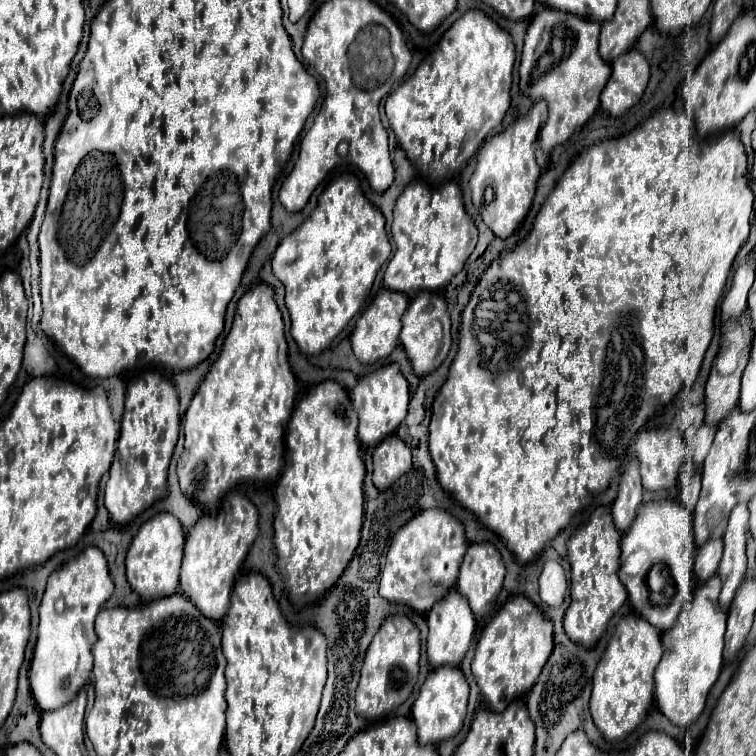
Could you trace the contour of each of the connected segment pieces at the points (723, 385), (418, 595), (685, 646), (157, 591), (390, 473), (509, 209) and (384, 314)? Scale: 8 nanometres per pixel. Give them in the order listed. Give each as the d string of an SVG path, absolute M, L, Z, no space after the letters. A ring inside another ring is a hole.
M745 344L743 352L741 352L741 362L739 362L737 370L729 376L719 376L715 370L711 370L707 386L705 386L705 402L707 402L705 422L717 426L719 420L725 418L737 406L739 382L741 382L743 370L747 366L749 352L751 352L751 344Z
M429 508L429 512L421 512L421 516L413 516L391 540L385 568L379 582L379 594L397 604L407 604L417 612L427 612L437 598L443 596L445 590L453 588L457 582L459 564L463 562L463 554L467 550L467 540L463 532L463 524L453 520L451 514L439 508ZM439 580L439 588L433 582Z
M715 574L695 590L689 606L689 620L677 620L677 624L661 636L663 658L654 674L654 700L658 709L679 726L689 726L701 714L707 694L721 672L727 614L717 604L719 592L721 580Z
M169 512L155 514L139 528L139 532L135 534L135 538L129 546L125 566L127 566L127 580L129 580L131 588L141 596L141 600L151 602L151 600L177 592L183 544L185 544L185 532L183 532L179 520Z
M387 436L373 452L373 484L377 490L389 488L411 468L411 450L397 436Z
M535 102L531 110L523 116L519 116L507 130L491 136L485 140L485 144L477 152L477 164L471 176L471 196L473 204L479 210L483 222L499 236L507 238L515 232L519 222L527 216L533 196L535 196L535 186L541 174L539 164L535 162L535 142L539 136L539 128L545 120L547 104L545 102ZM491 186L493 190L493 200L485 200L485 188Z
M379 292L373 300L373 304L361 312L361 316L355 322L353 334L351 334L351 346L361 364L373 364L377 360L387 358L393 348L399 344L399 330L401 330L401 316L407 310L407 296L401 292Z

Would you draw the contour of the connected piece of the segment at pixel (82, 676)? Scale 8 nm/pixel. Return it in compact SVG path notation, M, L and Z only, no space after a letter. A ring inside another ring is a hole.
M97 546L85 548L79 556L57 568L49 580L39 606L39 636L31 662L31 692L41 710L55 710L67 704L75 692L89 682L93 668L93 644L97 634L93 628L101 606L111 598L113 582L109 576L105 554Z

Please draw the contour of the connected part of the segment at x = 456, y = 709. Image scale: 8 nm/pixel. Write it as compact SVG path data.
M441 666L437 670L433 670L429 674L429 678L425 680L425 684L421 686L419 698L415 700L415 704L411 708L413 720L417 724L419 744L423 744L423 746L425 744L439 744L441 740L455 736L463 726L463 718L465 718L465 710L467 710L467 698L469 698L469 684L467 684L467 680L459 668Z

